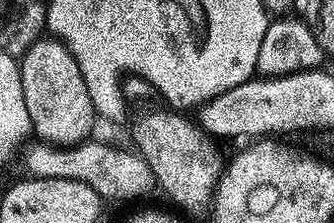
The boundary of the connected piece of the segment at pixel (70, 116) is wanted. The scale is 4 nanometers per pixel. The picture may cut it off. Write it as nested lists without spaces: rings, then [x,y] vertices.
[[[37,39],[21,55],[18,72],[24,89],[24,105],[28,108],[30,130],[41,142],[73,147],[91,138],[90,130],[96,120],[92,97],[88,97],[88,88],[84,85],[84,76],[80,74],[80,65],[76,65],[76,57],[68,53],[59,39]]]

